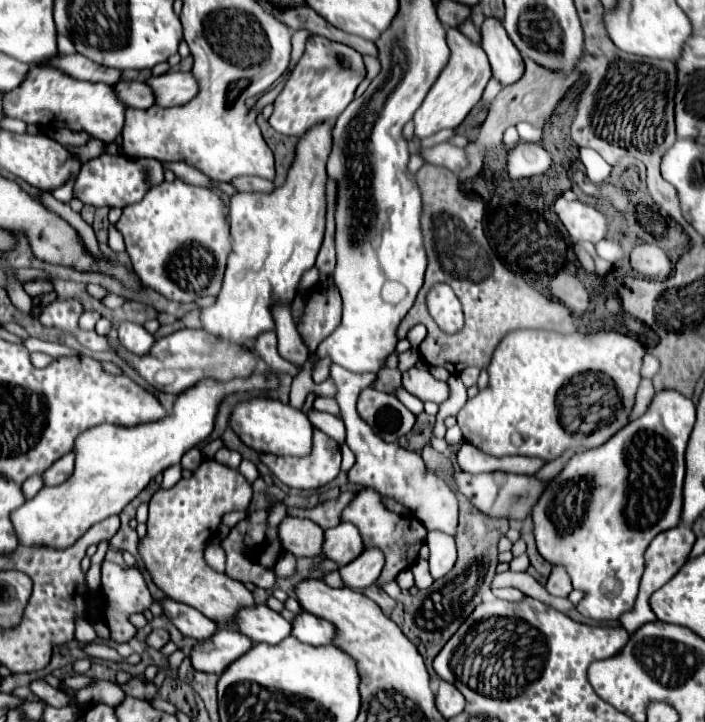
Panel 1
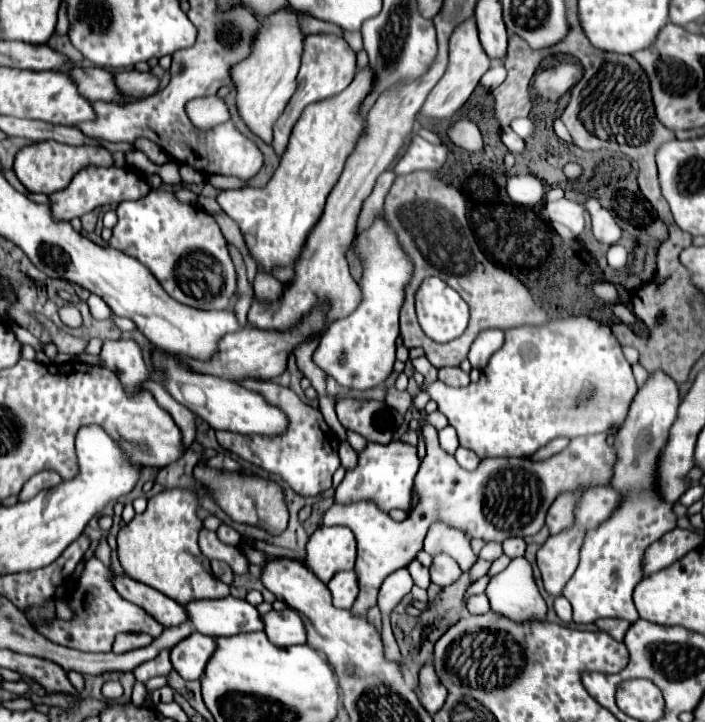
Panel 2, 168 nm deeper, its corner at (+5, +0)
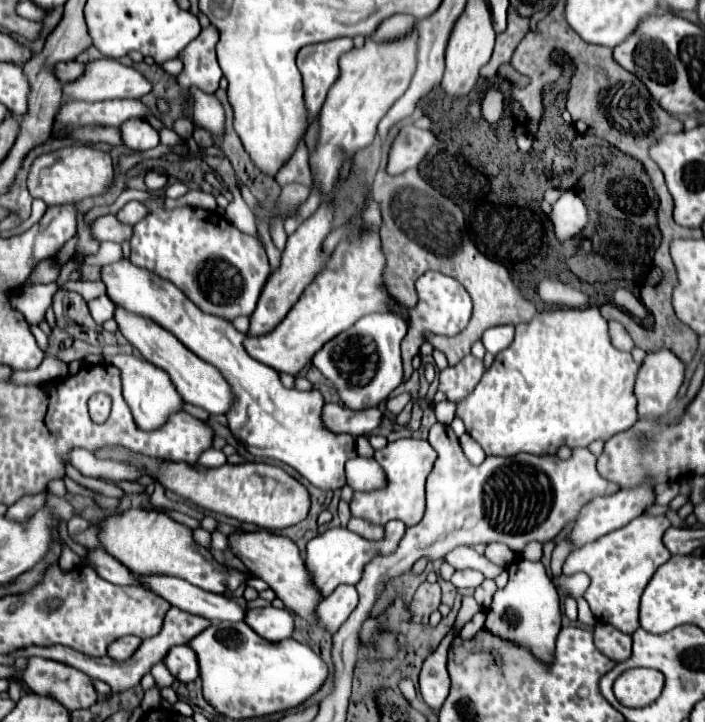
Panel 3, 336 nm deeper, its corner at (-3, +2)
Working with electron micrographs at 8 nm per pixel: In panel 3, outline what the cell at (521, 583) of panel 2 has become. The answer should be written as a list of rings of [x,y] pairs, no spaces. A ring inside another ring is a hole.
[[[526,559],[516,561],[508,567],[508,573],[510,581],[504,589],[494,593],[484,627],[500,637],[512,639],[514,643],[528,645],[528,649],[532,649],[532,653],[540,655],[542,659],[552,659],[554,643],[562,623],[560,599],[554,583],[546,575],[546,569],[540,561],[536,561],[536,565],[530,565]]]

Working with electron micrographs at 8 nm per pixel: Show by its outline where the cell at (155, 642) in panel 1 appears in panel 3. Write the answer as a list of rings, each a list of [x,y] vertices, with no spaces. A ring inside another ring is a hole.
[[[126,635],[126,637],[114,641],[114,643],[108,647],[108,655],[114,657],[114,659],[124,661],[124,659],[128,659],[128,657],[140,647],[140,643],[142,643],[140,637],[136,637],[136,635]]]

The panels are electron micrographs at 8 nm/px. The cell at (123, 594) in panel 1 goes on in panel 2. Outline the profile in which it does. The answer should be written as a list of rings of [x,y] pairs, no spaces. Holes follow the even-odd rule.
[[[96,557],[88,559],[82,575],[78,577],[78,581],[74,585],[74,593],[68,595],[72,619],[64,621],[64,619],[56,617],[48,623],[40,621],[40,623],[34,625],[34,629],[40,635],[44,635],[46,639],[50,639],[52,643],[72,647],[72,649],[78,649],[78,651],[92,651],[92,653],[110,651],[114,637],[118,633],[148,633],[154,639],[160,637],[162,625],[154,617],[150,617],[144,609],[140,609],[138,605],[122,599],[116,593],[116,589],[112,587],[112,583],[108,581],[110,573],[112,573],[112,569],[108,565],[104,565],[100,559],[96,559]]]

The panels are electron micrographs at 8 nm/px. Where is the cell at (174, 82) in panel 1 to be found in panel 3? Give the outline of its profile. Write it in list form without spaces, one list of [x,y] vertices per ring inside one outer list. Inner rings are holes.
[[[98,59],[88,63],[88,79],[64,85],[64,97],[72,95],[78,101],[106,101],[106,99],[140,99],[150,93],[150,81],[114,59]]]

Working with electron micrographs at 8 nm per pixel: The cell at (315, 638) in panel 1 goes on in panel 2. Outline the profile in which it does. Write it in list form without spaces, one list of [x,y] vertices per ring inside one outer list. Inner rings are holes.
[[[270,611],[264,617],[264,633],[270,637],[274,645],[288,647],[288,645],[302,645],[306,643],[306,629],[296,611]]]

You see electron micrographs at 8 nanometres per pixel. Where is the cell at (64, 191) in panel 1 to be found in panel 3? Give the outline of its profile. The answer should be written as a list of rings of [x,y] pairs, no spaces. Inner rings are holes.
[[[34,199],[32,203],[31,216],[19,225],[19,234],[28,230],[37,223],[44,215],[47,205],[41,199]]]

